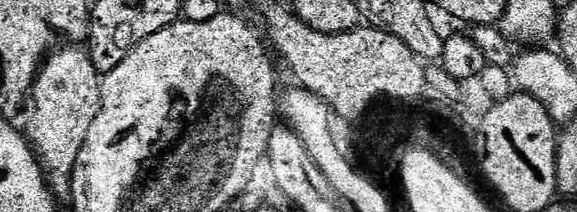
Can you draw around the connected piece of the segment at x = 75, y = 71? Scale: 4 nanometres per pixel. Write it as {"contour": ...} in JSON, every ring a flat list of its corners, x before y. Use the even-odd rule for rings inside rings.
{"contour":[[61,47,50,52,38,69,37,78,33,80,20,112,25,124,23,136,41,162,46,181,58,194,69,193,79,151,100,106,101,83,88,52,81,47]]}

